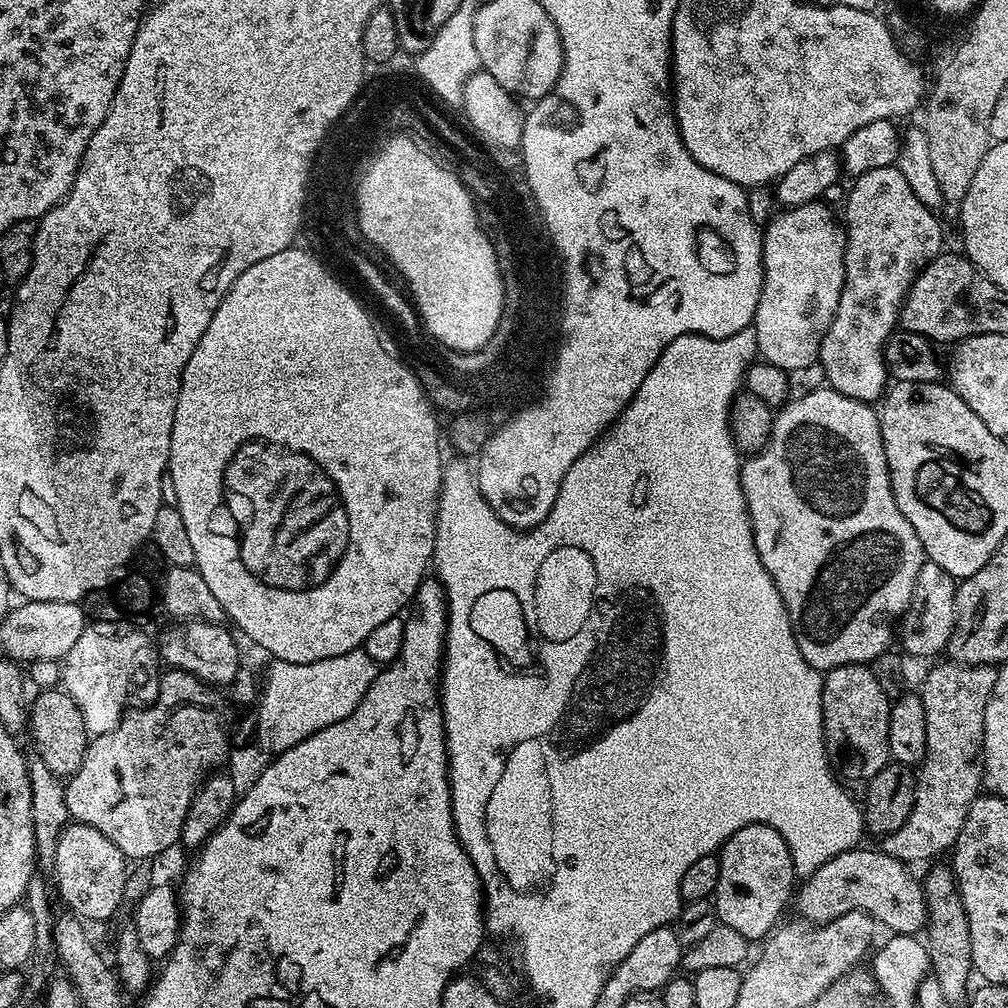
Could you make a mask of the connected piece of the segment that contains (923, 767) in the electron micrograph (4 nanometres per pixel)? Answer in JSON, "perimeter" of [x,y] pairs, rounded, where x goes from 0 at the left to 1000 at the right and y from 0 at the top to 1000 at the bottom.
{"perimeter":[[[939,657],[940,659],[933,659],[930,663],[925,663],[921,667],[921,672],[917,675],[917,684],[911,687],[914,696],[917,697],[919,704],[919,748],[917,749],[917,757],[912,759],[909,766],[909,799],[907,804],[903,804],[903,812],[899,812],[899,815],[895,815],[895,819],[891,819],[891,823],[882,825],[875,833],[875,844],[882,848],[883,851],[891,852],[900,859],[908,859],[916,853],[928,854],[928,849],[933,849],[947,841],[948,833],[954,827],[958,810],[962,808],[962,802],[968,795],[969,790],[974,786],[974,775],[977,773],[976,768],[976,705],[982,696],[982,688],[986,685],[986,677],[988,676],[989,664],[983,659],[950,659],[947,657]]]}

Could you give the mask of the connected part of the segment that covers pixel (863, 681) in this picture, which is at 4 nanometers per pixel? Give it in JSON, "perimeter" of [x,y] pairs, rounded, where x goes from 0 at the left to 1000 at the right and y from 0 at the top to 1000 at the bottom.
{"perimeter":[[[840,659],[825,663],[816,668],[815,674],[815,708],[817,709],[817,743],[821,746],[821,756],[825,759],[828,769],[838,779],[860,779],[861,775],[882,757],[881,729],[883,728],[883,697],[882,688],[871,681],[871,673],[867,673],[861,659]]]}

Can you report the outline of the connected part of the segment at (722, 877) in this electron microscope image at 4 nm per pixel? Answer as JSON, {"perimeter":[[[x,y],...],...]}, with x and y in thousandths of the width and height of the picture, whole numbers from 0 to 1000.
{"perimeter":[[[763,817],[736,819],[736,823],[729,822],[724,827],[712,852],[714,862],[708,890],[711,914],[724,919],[724,923],[732,923],[743,935],[757,934],[771,920],[770,912],[777,907],[782,892],[787,892],[792,877],[790,860],[776,827]]]}

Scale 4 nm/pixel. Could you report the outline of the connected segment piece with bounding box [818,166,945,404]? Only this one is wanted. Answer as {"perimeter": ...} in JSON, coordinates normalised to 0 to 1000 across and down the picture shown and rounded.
{"perimeter":[[[892,166],[864,167],[856,171],[853,175],[848,176],[844,182],[845,187],[843,183],[839,190],[839,197],[835,202],[835,205],[837,205],[837,214],[835,210],[835,225],[839,231],[837,235],[837,283],[835,284],[835,292],[831,296],[831,308],[826,313],[826,318],[823,319],[822,326],[819,327],[817,337],[814,339],[812,361],[813,364],[817,364],[817,373],[821,376],[818,377],[820,384],[825,385],[831,391],[839,391],[839,395],[853,397],[856,401],[865,401],[876,394],[883,381],[881,364],[877,360],[877,342],[880,341],[886,329],[890,328],[891,318],[893,316],[893,305],[897,303],[897,298],[901,295],[903,284],[909,279],[909,273],[928,254],[933,253],[938,242],[937,234],[933,231],[933,222],[929,219],[930,211],[926,207],[920,206],[915,200],[911,200],[911,195],[907,192],[907,188],[903,188],[903,181],[899,181],[899,177],[893,172]]]}

